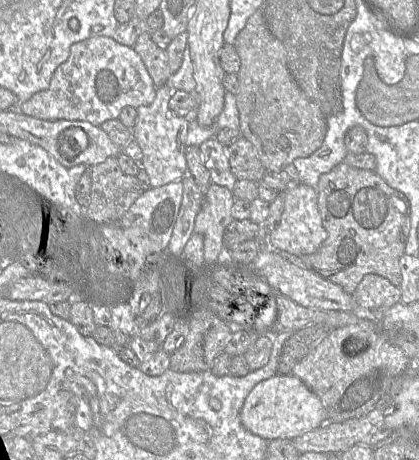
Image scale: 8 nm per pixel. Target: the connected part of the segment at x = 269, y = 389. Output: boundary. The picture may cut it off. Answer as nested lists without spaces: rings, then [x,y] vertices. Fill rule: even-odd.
[[[276,374],[251,390],[240,412],[243,426],[255,435],[269,441],[294,439],[326,423],[326,412],[319,397],[293,374]]]

